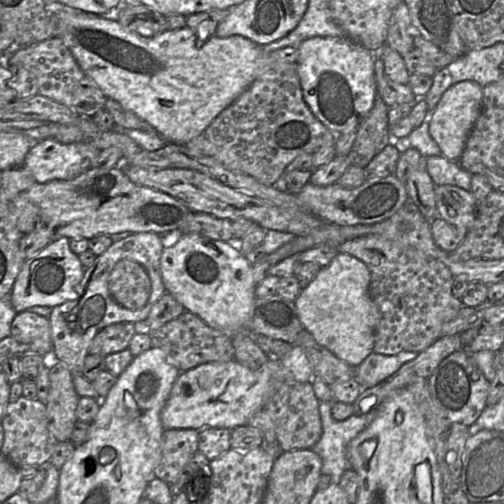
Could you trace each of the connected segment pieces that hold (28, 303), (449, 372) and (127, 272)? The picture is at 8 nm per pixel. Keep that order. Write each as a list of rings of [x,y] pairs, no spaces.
[[[60,237],[24,261],[9,293],[10,301],[17,313],[33,306],[54,308],[76,298],[76,287],[83,279],[85,270],[79,256],[70,248],[70,239]]]
[[[464,349],[446,357],[427,379],[433,400],[443,410],[451,424],[461,423],[471,426],[487,407],[490,382]]]
[[[130,259],[116,263],[108,287],[112,298],[130,310],[143,308],[151,295],[151,281],[147,271],[140,263]]]

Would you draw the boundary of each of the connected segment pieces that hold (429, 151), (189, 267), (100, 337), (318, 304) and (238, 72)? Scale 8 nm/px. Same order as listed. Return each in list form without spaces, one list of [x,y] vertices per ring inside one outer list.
[[[433,111],[427,112],[423,122],[413,129],[407,136],[398,138],[389,134],[389,144],[394,145],[400,154],[407,149],[417,149],[422,157],[441,155],[441,150],[437,142],[431,137],[429,133],[429,124],[432,118]]]
[[[182,234],[173,246],[164,248],[160,259],[166,293],[171,294],[185,311],[230,337],[247,329],[256,301],[253,264],[240,253],[241,244],[242,240],[233,238],[224,242],[199,234]]]
[[[120,322],[106,326],[93,338],[89,355],[106,356],[128,349],[129,343],[136,332],[147,332],[145,322]]]
[[[339,252],[332,261],[322,267],[311,283],[300,291],[295,306],[303,327],[315,341],[351,367],[358,367],[373,352],[375,333],[380,312],[370,295],[370,271],[358,258]]]
[[[46,1],[46,11],[49,13],[61,11],[68,14],[68,22],[66,28],[61,33],[60,38],[71,51],[82,71],[97,84],[107,98],[117,101],[123,108],[133,112],[140,119],[149,123],[167,142],[176,144],[186,144],[200,135],[227,106],[234,102],[253,83],[253,81],[263,73],[264,67],[269,66],[270,63],[295,63],[299,57],[298,46],[288,46],[272,52],[265,52],[263,51],[262,46],[240,35],[232,35],[227,38],[220,38],[217,35],[214,35],[205,41],[200,41],[192,29],[184,27],[177,30],[168,29],[154,37],[143,37],[138,33],[127,29],[117,20],[102,17],[102,14],[88,13],[74,9],[61,3],[48,3]]]

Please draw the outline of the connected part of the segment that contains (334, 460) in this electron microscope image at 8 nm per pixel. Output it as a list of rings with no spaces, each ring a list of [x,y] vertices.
[[[319,402],[323,432],[311,449],[322,459],[321,474],[328,475],[331,484],[338,484],[344,472],[352,469],[347,458],[349,443],[370,425],[376,416],[376,410],[337,421],[332,417],[331,409],[331,402]]]

